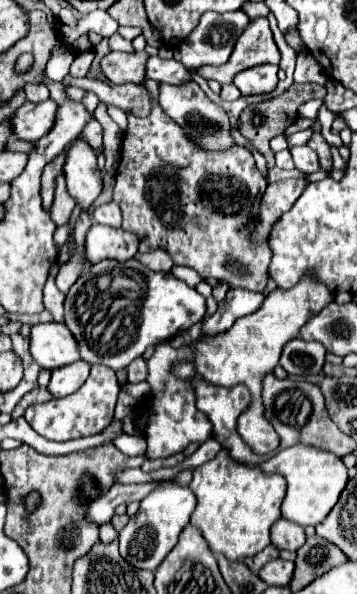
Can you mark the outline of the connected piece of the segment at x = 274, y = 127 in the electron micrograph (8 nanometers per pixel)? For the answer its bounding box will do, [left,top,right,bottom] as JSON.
[239,84,325,166]

